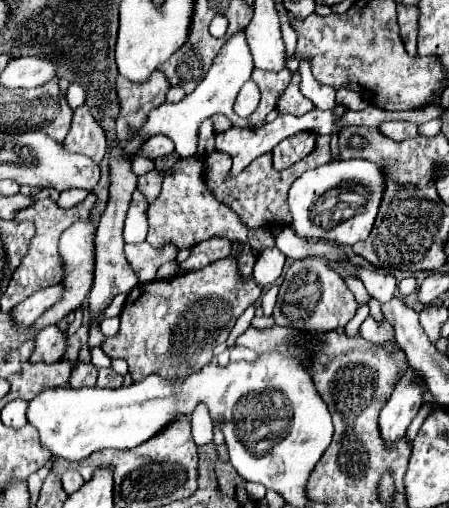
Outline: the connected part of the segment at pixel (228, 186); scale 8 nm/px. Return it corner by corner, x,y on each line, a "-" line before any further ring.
317,136
315,150
307,158
303,158
303,168
291,168
287,172
275,172
273,164
271,164
271,152
267,152
267,154
255,158
239,176
231,178
227,174
227,170
223,170
223,152
211,152
203,158
203,180
205,180
207,188
211,190
211,194
219,202
229,206
233,212
237,212
241,222
247,228
275,226
275,224
289,226
291,224
291,214
289,214
289,206
287,206
287,192
289,192
291,184
305,170
317,168
325,162
329,162
329,136

